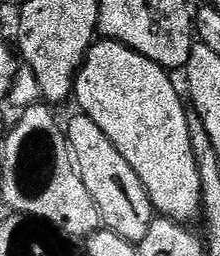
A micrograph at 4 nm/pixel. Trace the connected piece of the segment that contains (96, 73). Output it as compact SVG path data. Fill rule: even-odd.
M99 39L86 51L82 69L74 79L73 99L78 100L81 115L92 118L104 134L124 154L124 162L136 170L136 178L144 186L151 206L159 217L179 222L191 222L199 219L202 211L202 171L198 168L196 154L192 150L192 138L188 138L188 126L191 117L186 117L186 108L182 105L184 96L178 93L176 85L170 81L171 73L156 62L144 58L128 46L115 40Z

